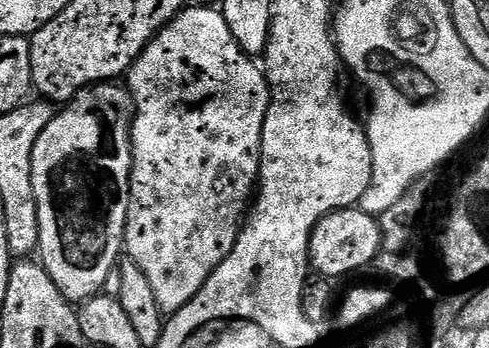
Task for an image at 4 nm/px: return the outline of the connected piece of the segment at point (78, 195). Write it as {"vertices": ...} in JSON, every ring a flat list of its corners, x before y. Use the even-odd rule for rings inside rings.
{"vertices":[[102,81,62,106,65,108,60,108,47,129,39,133,31,157,31,185,35,185,35,205,39,205,39,263,70,301,87,300,98,294,108,279,110,282,125,245,129,183,133,179,131,96,124,86,113,86,117,85]]}

